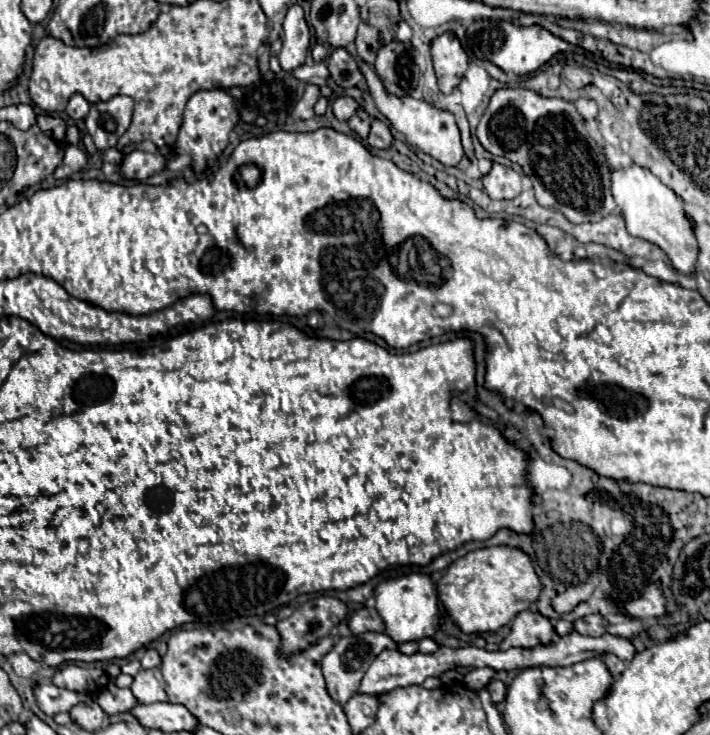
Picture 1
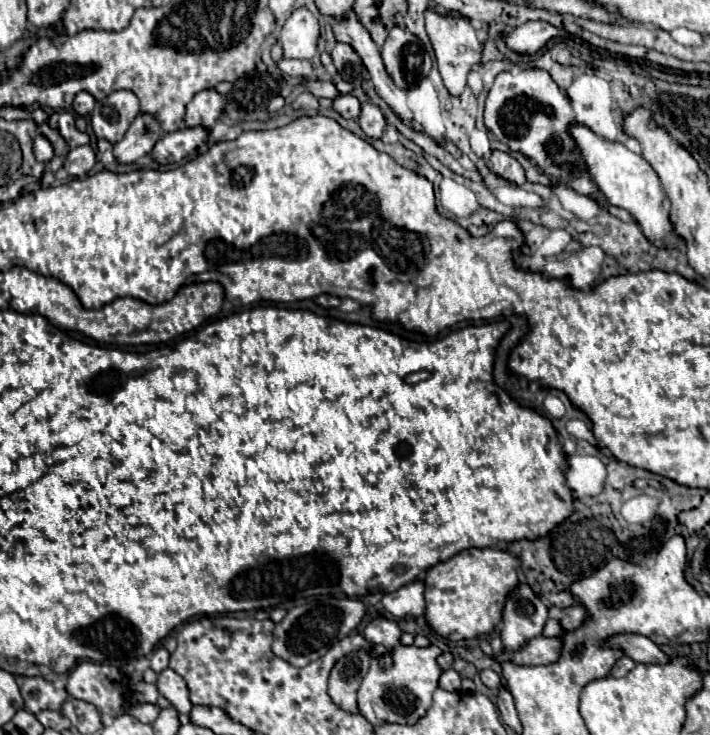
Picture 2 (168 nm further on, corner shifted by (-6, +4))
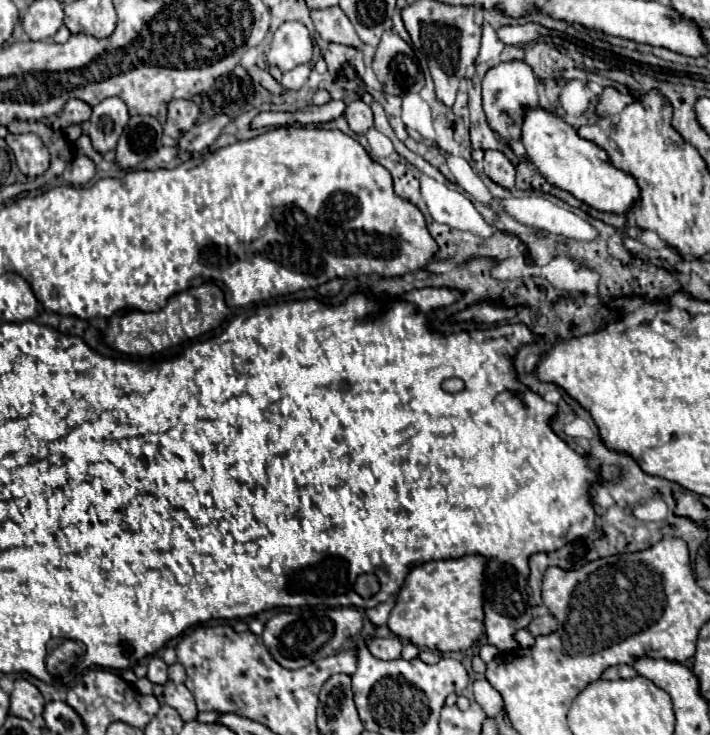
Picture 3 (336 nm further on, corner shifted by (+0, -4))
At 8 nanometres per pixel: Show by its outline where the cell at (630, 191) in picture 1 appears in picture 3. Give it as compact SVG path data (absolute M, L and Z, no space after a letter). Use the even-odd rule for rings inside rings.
M542 107L526 109L522 121L522 145L530 163L540 171L540 175L554 187L572 193L582 203L612 213L628 213L630 207L638 201L638 185L634 177L626 175L620 169L614 169L606 153L592 141L580 139L576 129L568 125L560 115L546 111Z

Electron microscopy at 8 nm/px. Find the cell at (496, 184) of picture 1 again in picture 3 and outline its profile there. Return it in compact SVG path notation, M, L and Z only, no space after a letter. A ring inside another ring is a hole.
M484 151L484 173L498 185L514 191L514 165L500 151Z

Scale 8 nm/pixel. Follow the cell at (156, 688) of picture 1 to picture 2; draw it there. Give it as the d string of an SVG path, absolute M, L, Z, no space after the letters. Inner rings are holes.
M164 669L164 671L158 675L156 687L158 687L158 693L164 695L180 713L186 713L186 715L190 713L192 703L190 703L190 699L188 699L186 683L184 683L182 677L178 677L172 669Z

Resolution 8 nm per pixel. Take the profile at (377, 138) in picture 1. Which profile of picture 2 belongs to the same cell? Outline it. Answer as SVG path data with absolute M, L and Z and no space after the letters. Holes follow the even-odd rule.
M368 101L362 103L362 117L360 117L358 123L360 123L362 131L372 139L380 139L384 129L386 129L386 119L384 119L380 107L376 107Z

